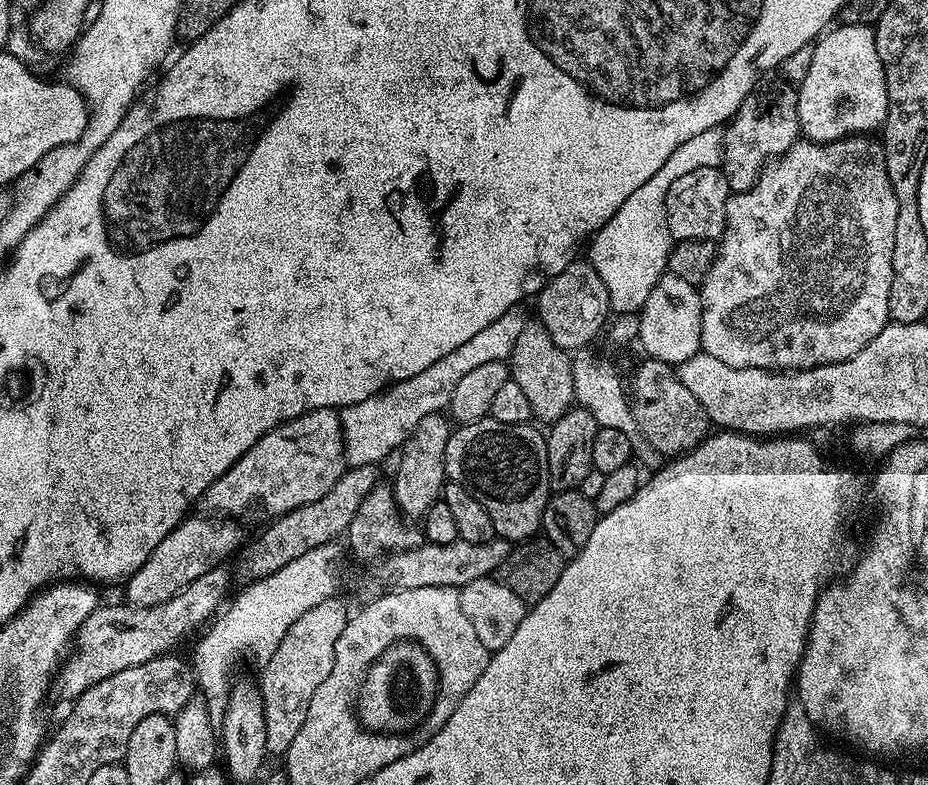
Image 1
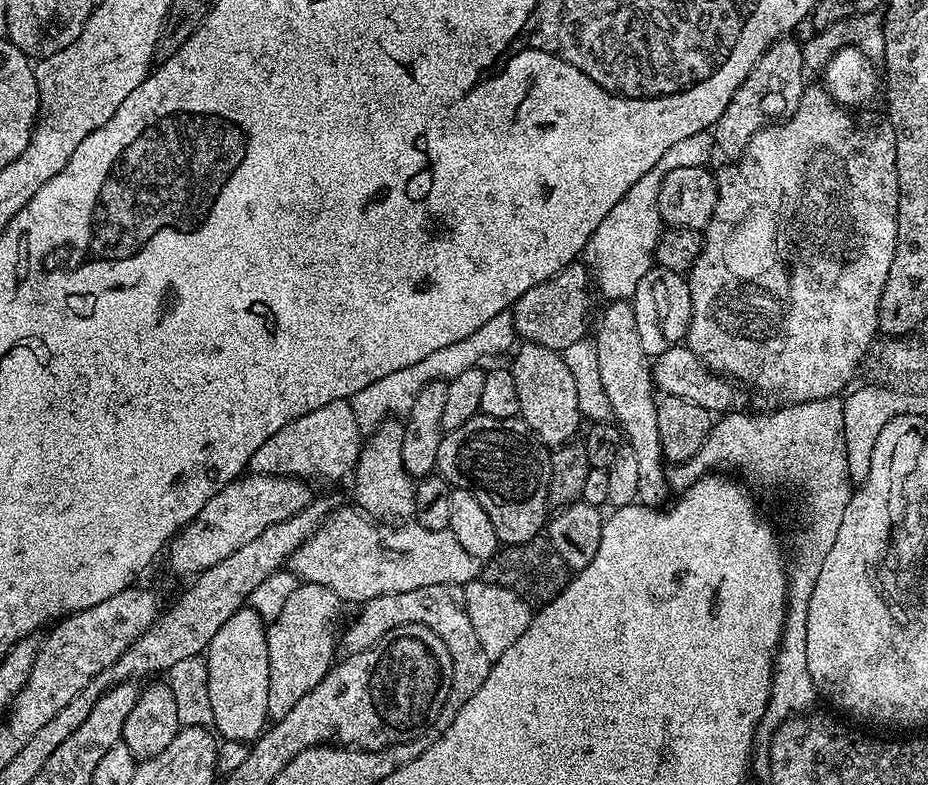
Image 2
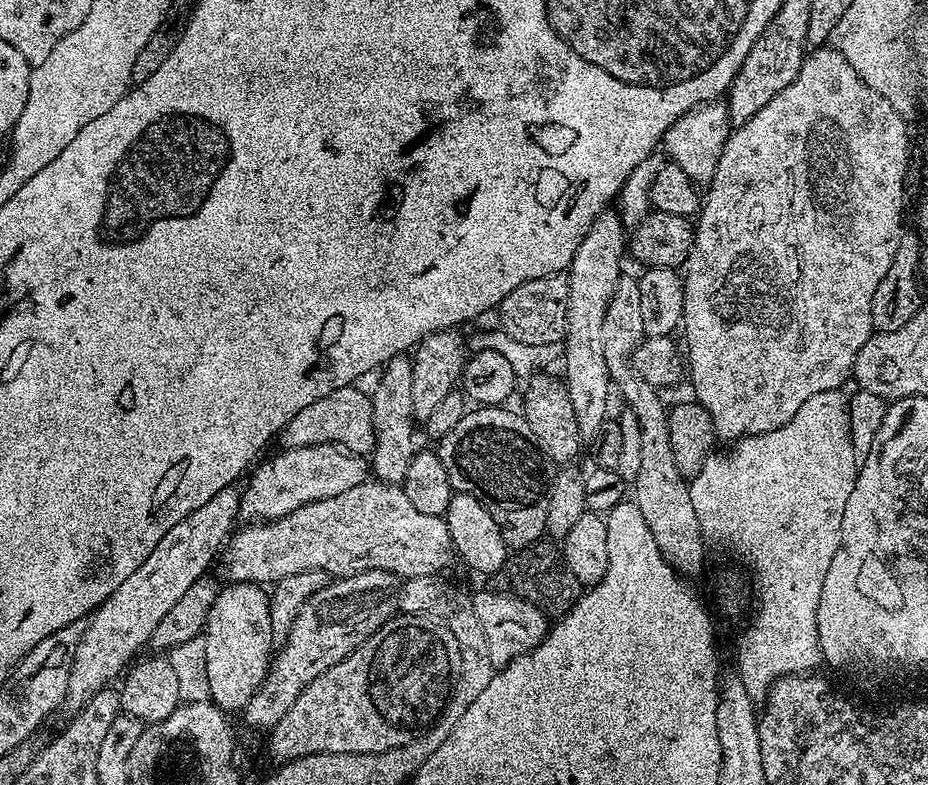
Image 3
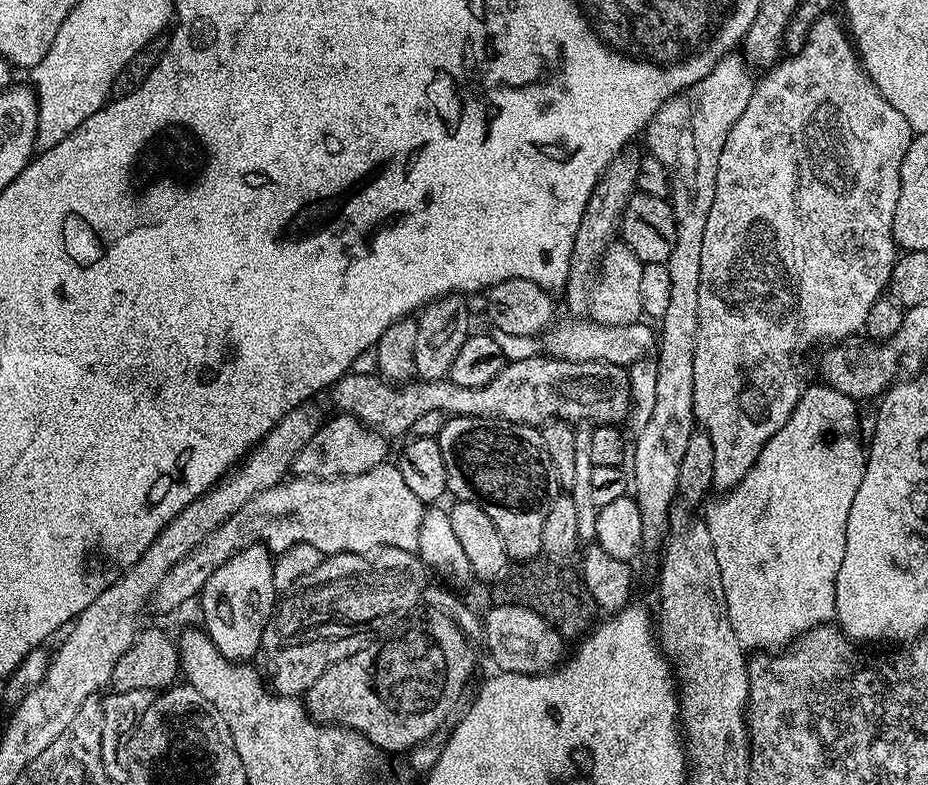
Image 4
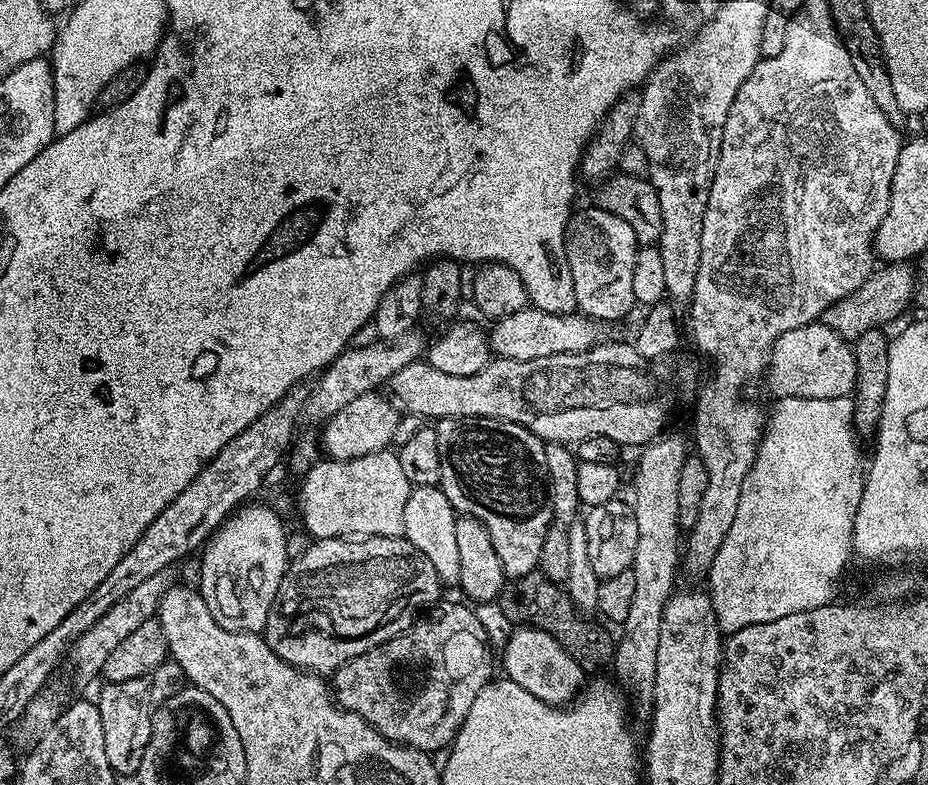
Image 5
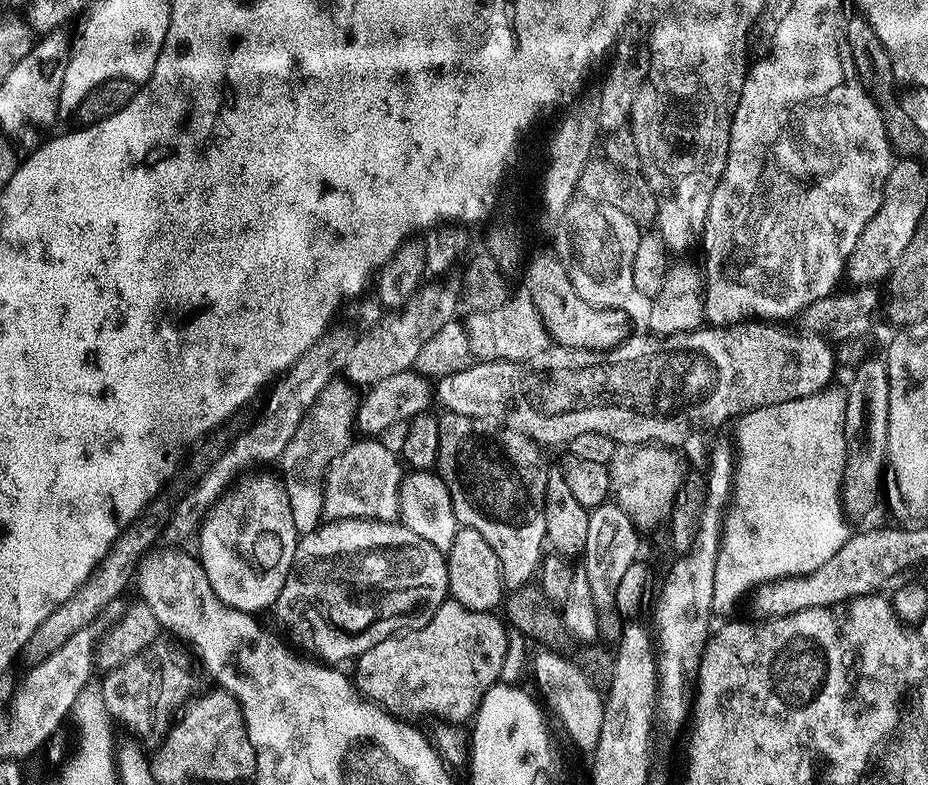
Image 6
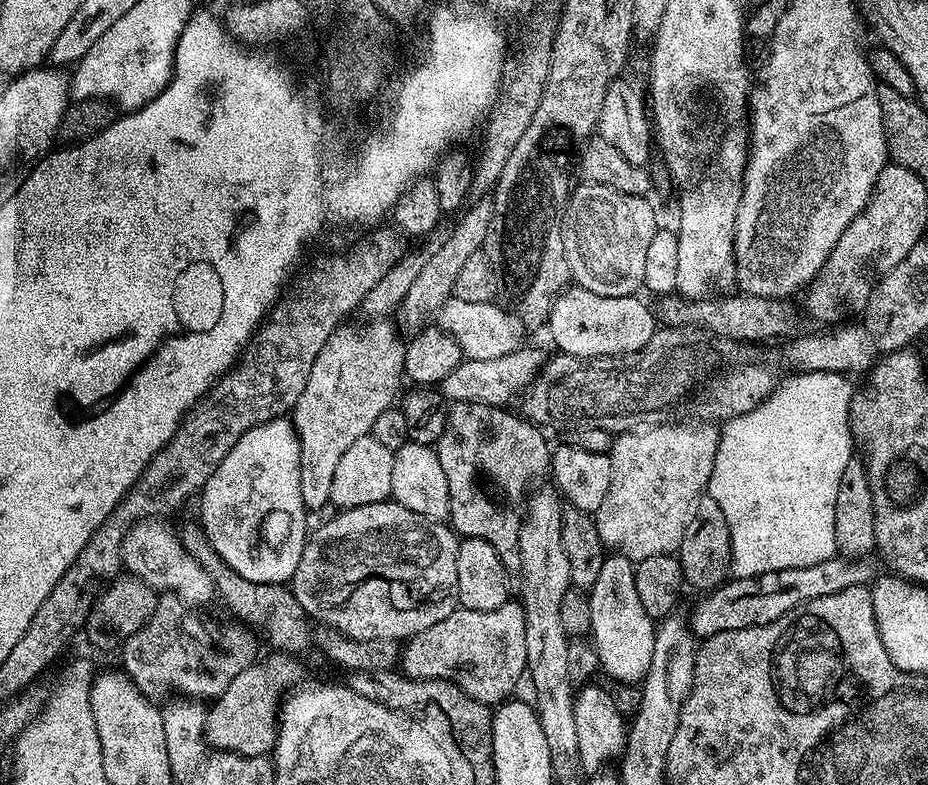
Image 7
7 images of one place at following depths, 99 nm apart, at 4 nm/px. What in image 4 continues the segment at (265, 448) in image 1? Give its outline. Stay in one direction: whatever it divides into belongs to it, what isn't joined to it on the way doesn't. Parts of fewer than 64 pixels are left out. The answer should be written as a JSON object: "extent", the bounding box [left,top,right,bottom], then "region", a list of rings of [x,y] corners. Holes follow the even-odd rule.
{"extent":[330,354,632,438],"region":[[[540,354],[514,360],[505,363],[498,378],[481,388],[458,386],[447,378],[417,379],[397,386],[383,376],[369,372],[349,372],[332,385],[330,395],[341,413],[355,416],[361,424],[367,424],[385,438],[411,433],[414,422],[418,422],[418,414],[426,414],[429,410],[442,410],[448,418],[487,416],[490,420],[509,420],[511,424],[547,422],[555,419],[552,412],[558,412],[557,420],[591,422],[597,426],[619,425],[627,421],[632,407],[627,371],[617,364],[600,364],[597,360],[570,362],[545,358]]]}

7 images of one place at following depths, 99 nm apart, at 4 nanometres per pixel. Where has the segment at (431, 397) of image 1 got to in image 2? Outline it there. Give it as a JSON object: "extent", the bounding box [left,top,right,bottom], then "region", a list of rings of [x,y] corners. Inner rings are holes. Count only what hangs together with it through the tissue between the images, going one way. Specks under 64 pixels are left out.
{"extent":[350,311,517,434],"region":[[[511,311],[494,314],[494,318],[490,318],[490,322],[486,322],[484,325],[478,326],[478,330],[474,330],[474,334],[470,334],[470,338],[462,338],[462,342],[454,342],[454,346],[445,346],[435,354],[430,354],[430,358],[422,358],[422,362],[414,362],[414,366],[394,370],[394,374],[386,374],[386,378],[378,378],[378,382],[370,382],[370,386],[366,386],[366,390],[358,390],[358,394],[354,394],[350,398],[361,433],[371,434],[377,426],[393,414],[407,414],[426,385],[453,380],[455,376],[462,374],[462,370],[477,367],[484,362],[480,360],[506,351],[513,343],[512,348],[517,340]]]}

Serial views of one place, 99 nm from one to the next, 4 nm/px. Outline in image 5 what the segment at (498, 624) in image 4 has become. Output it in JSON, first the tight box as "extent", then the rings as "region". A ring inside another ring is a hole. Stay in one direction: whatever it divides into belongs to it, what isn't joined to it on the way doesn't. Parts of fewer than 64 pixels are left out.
{"extent":[503,626,585,706],"region":[[[516,626],[504,644],[503,675],[513,680],[522,690],[530,690],[536,698],[547,704],[563,706],[576,699],[581,691],[585,669],[550,634],[531,626]]]}

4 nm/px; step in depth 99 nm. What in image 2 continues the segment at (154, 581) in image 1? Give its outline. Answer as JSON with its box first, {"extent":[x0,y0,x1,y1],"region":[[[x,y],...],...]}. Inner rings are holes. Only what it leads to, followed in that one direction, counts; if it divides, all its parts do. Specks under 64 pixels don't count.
{"extent":[167,474,314,577],"region":[[[245,474],[238,480],[232,480],[196,516],[185,528],[180,529],[172,537],[167,549],[168,564],[180,576],[191,577],[193,574],[205,572],[210,566],[222,562],[222,558],[230,558],[234,550],[246,546],[253,538],[258,538],[266,526],[274,526],[274,522],[286,522],[286,518],[294,518],[298,510],[302,510],[314,498],[313,485],[295,476],[262,476],[259,474]]]}

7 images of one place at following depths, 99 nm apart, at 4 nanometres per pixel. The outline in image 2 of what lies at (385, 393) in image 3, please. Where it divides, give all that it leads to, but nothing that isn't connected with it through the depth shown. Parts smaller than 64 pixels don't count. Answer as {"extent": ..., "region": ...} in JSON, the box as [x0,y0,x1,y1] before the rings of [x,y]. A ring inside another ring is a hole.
{"extent":[354,419,414,522],"region":[[[399,419],[384,420],[363,441],[360,456],[356,459],[354,477],[356,476],[355,503],[367,515],[381,521],[396,522],[401,518],[411,517],[414,513],[414,478],[406,470],[402,460],[402,436],[404,424]],[[400,516],[400,517],[399,517]]]}

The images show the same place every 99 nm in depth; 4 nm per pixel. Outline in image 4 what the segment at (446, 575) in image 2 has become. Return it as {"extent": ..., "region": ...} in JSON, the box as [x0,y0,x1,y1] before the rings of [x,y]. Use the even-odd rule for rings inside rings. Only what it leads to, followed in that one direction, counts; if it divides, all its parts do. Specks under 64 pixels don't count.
{"extent":[150,462,425,614],"region":[[[392,462],[375,464],[362,474],[338,476],[334,480],[317,480],[315,476],[285,479],[270,490],[262,490],[262,494],[254,494],[250,502],[246,502],[238,511],[230,514],[230,518],[226,518],[226,522],[222,522],[218,530],[211,532],[193,552],[189,552],[186,558],[178,561],[152,591],[150,608],[167,614],[181,605],[186,598],[199,596],[206,582],[210,582],[210,574],[214,574],[234,553],[241,552],[243,548],[257,542],[273,554],[290,550],[290,546],[295,544],[309,544],[314,546],[314,550],[328,556],[336,556],[339,552],[371,554],[382,548],[397,548],[415,553],[419,546],[419,530],[425,511],[425,505],[421,504],[418,498],[414,498],[414,493],[410,491],[410,486],[406,486],[399,467]]]}

